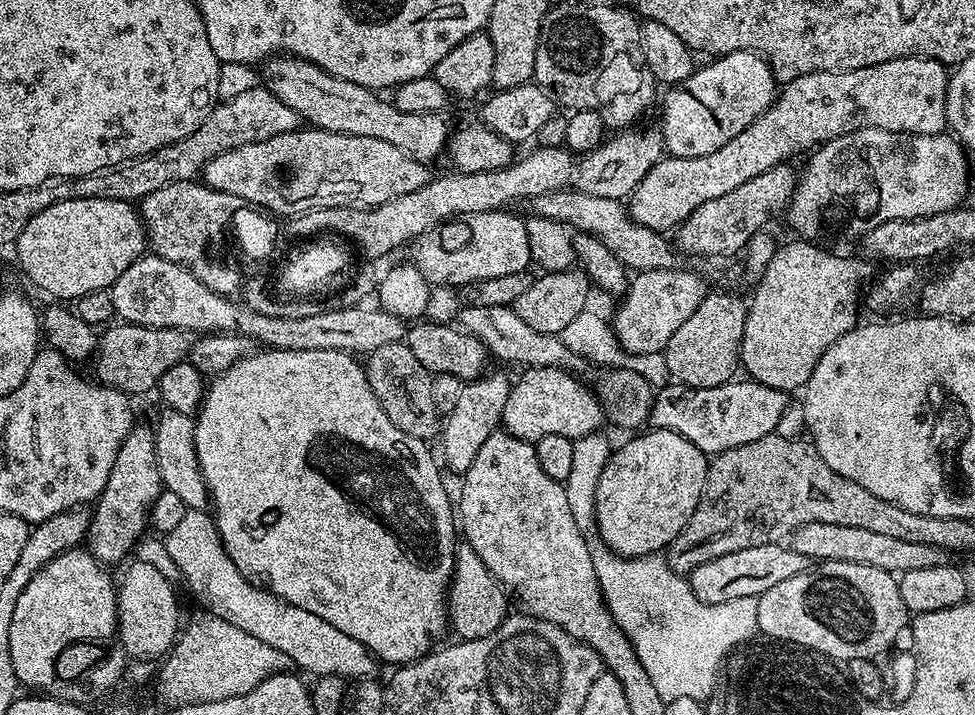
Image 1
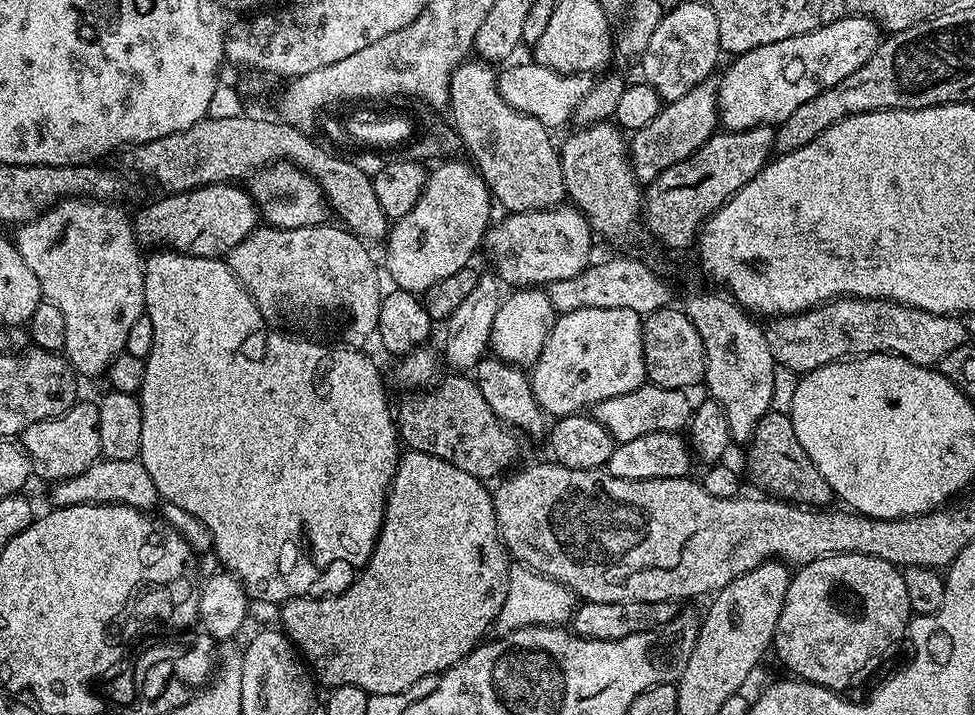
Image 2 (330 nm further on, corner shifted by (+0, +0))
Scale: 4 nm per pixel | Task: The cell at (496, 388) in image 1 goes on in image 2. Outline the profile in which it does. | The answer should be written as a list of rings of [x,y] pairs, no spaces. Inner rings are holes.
[[[520,286],[503,297],[498,314],[494,314],[494,326],[490,330],[490,352],[508,364],[527,369],[535,364],[546,338],[556,325],[557,312],[547,291],[540,286]]]

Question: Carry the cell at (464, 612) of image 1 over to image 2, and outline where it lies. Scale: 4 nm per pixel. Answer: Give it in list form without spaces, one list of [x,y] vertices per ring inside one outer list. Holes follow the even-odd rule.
[[[408,450],[396,462],[396,475],[392,477],[392,485],[388,488],[388,501],[384,507],[384,521],[380,527],[380,536],[376,539],[376,545],[367,564],[359,569],[360,577],[345,592],[340,592],[337,596],[320,596],[315,600],[315,595],[305,594],[297,596],[295,600],[284,601],[280,609],[279,623],[282,625],[284,635],[292,641],[296,651],[306,661],[315,679],[321,685],[328,684],[329,689],[338,686],[358,686],[374,696],[398,694],[414,682],[418,682],[418,678],[439,677],[447,672],[459,660],[465,660],[475,650],[476,645],[489,635],[490,629],[495,625],[498,614],[502,610],[502,602],[506,602],[509,563],[510,553],[500,538],[489,485],[483,480],[466,474],[466,470],[458,470],[458,466],[442,458],[434,458],[434,454]]]

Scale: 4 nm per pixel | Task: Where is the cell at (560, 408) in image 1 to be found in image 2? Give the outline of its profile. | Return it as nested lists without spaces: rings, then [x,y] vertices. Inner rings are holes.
[[[645,382],[638,390],[630,390],[630,394],[618,394],[618,398],[606,398],[598,402],[591,409],[590,415],[606,428],[616,444],[625,444],[634,442],[634,438],[642,438],[642,434],[687,429],[694,411],[693,401],[688,401],[688,395],[682,388],[663,388]]]

